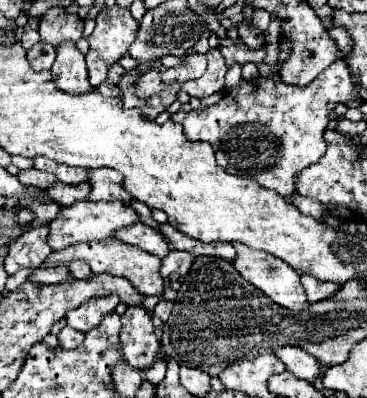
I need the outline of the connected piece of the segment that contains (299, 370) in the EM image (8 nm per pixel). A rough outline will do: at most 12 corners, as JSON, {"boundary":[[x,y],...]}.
{"boundary":[[297,346],[273,352],[289,372],[307,382],[319,376],[319,362]]}

